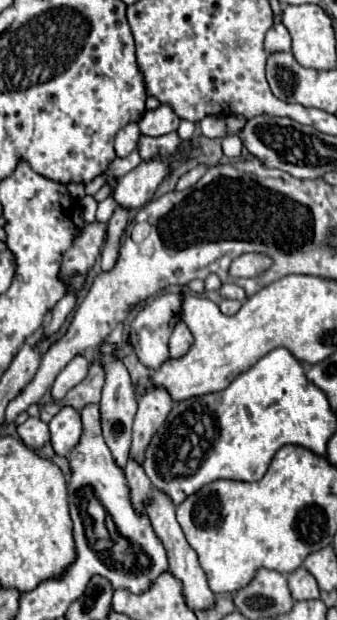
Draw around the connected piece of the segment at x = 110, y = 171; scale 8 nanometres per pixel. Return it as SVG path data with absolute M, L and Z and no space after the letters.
M132 151L128 157L116 157L110 165L108 165L108 169L106 169L106 181L108 181L108 185L112 185L114 181L118 181L122 175L126 175L128 171L132 171L138 163L140 163L142 159L140 159L140 155L136 153L136 151Z

